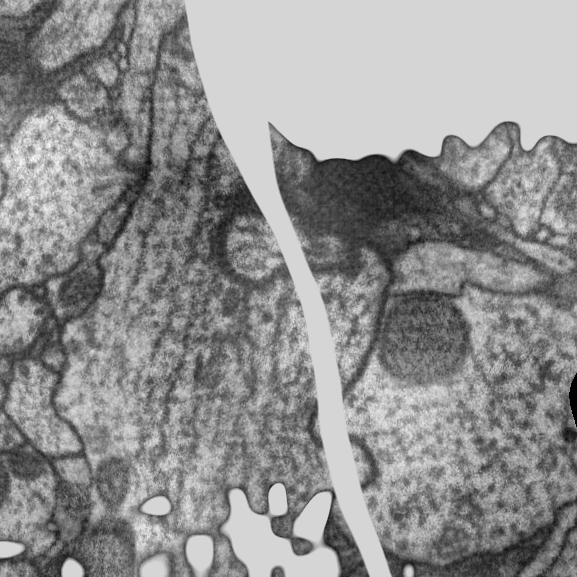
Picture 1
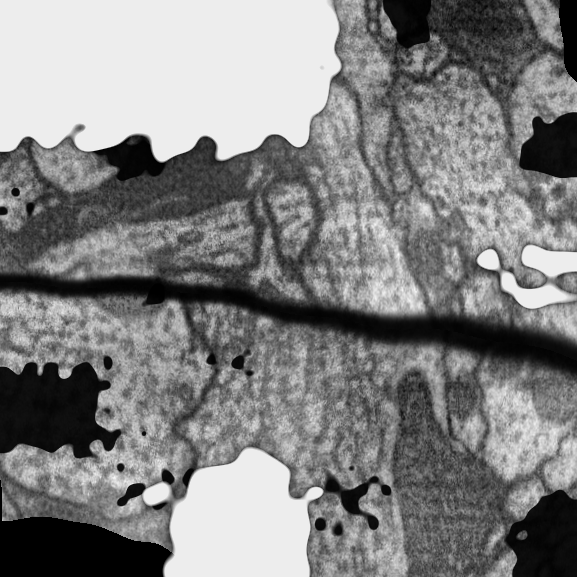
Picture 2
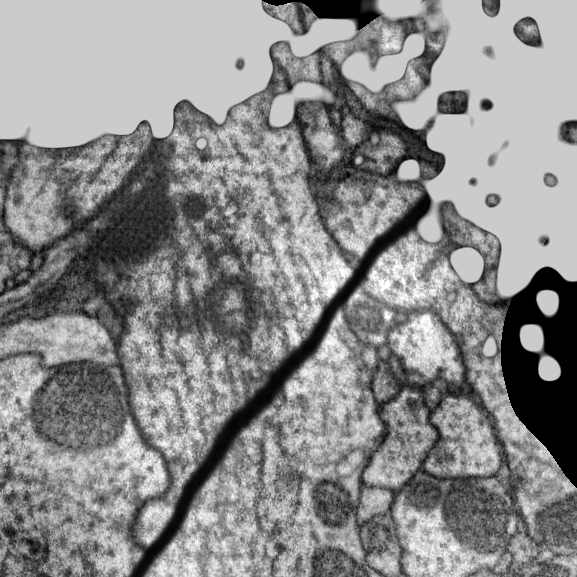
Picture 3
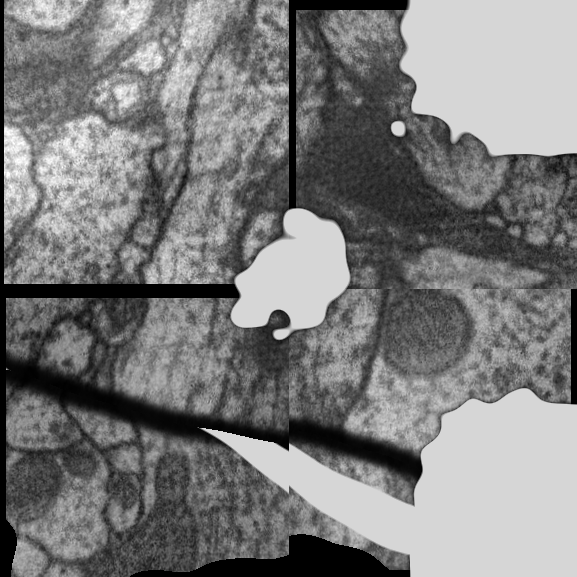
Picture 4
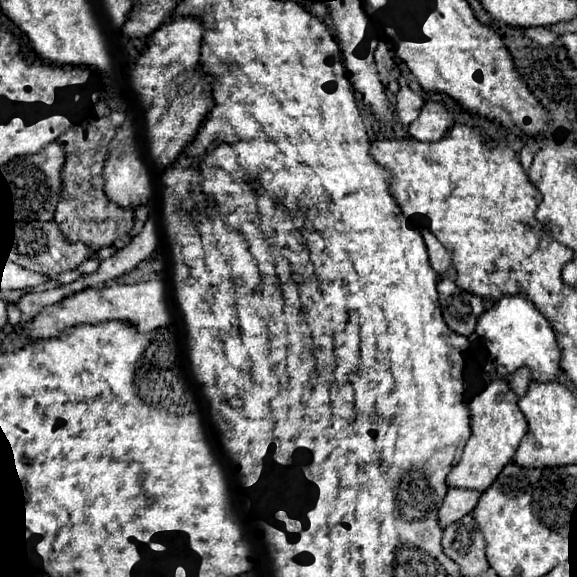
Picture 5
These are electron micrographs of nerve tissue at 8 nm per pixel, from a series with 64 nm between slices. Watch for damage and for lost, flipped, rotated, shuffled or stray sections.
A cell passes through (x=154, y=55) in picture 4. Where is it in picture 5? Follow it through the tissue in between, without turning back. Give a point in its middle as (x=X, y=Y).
(x=410, y=105)

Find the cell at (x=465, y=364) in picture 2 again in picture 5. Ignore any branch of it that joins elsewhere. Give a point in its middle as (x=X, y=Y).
(x=459, y=503)

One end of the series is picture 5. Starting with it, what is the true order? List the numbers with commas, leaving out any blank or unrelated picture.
5, 3, 1, 4, 2

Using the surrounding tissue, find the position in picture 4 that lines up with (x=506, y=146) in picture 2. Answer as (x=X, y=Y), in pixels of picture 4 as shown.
(x=36, y=197)

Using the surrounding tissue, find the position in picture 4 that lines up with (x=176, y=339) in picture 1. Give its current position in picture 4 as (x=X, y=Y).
(x=217, y=359)

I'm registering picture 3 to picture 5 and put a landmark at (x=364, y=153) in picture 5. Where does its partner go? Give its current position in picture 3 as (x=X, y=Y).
(x=302, y=180)

